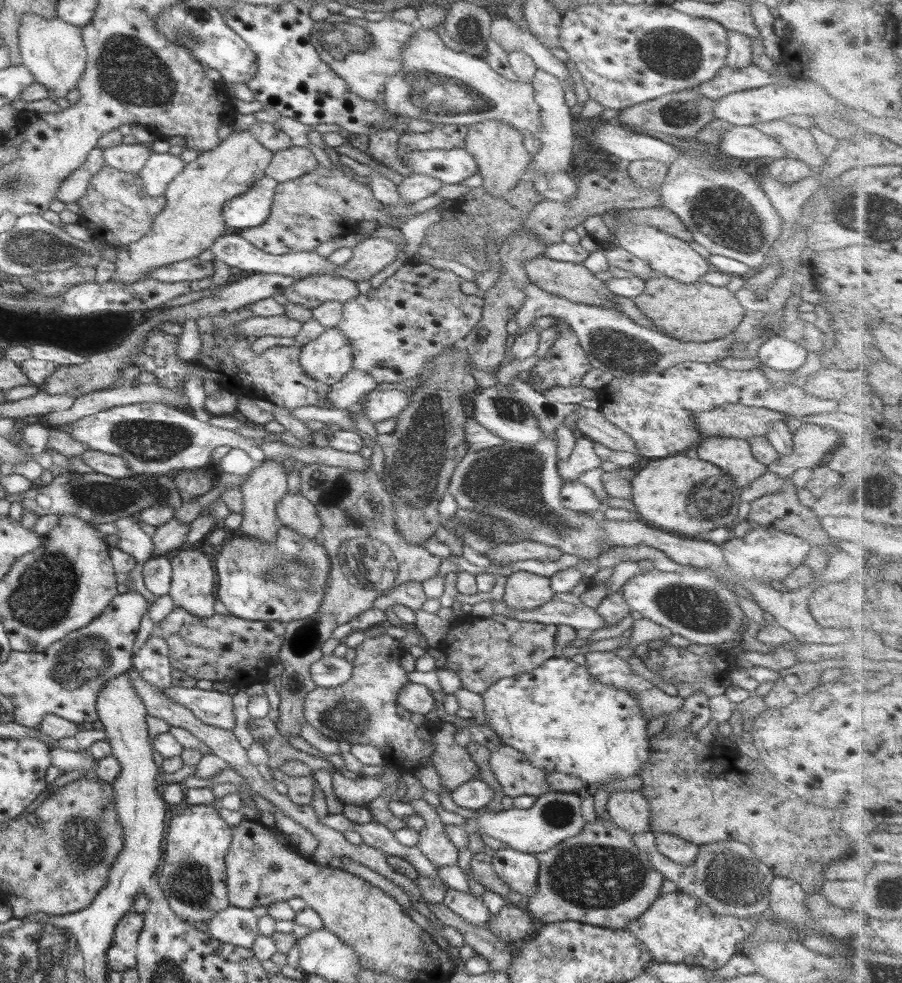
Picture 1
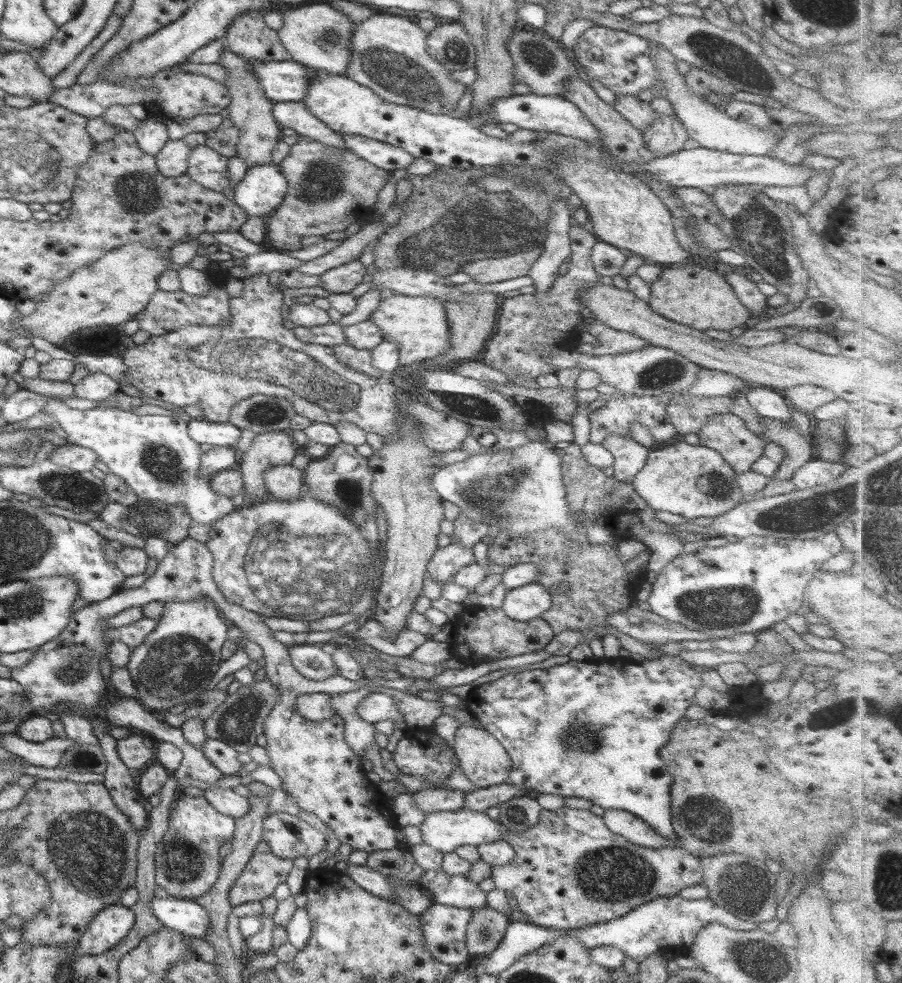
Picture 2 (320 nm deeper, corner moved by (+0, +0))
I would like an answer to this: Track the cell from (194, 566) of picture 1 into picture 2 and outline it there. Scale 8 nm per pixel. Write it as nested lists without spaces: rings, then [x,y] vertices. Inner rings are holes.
[[[199,597],[195,600],[190,600],[189,602],[165,602],[162,608],[161,616],[157,620],[156,627],[153,631],[147,634],[147,636],[139,642],[137,646],[130,649],[131,654],[129,655],[125,666],[128,670],[129,676],[131,677],[131,682],[133,682],[133,686],[135,687],[135,699],[142,708],[149,712],[153,710],[165,710],[170,706],[175,706],[176,703],[183,704],[183,702],[187,702],[197,690],[204,689],[211,676],[213,676],[215,670],[217,670],[219,663],[222,661],[219,650],[221,650],[221,644],[223,644],[223,641],[226,639],[226,632],[228,628],[229,624],[223,619],[220,612],[216,609],[216,606],[208,598]]]

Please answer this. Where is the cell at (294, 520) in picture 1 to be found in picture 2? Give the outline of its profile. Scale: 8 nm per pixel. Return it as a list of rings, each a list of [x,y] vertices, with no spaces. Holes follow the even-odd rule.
[[[290,464],[267,467],[262,479],[269,499],[289,502],[304,492],[303,472]]]

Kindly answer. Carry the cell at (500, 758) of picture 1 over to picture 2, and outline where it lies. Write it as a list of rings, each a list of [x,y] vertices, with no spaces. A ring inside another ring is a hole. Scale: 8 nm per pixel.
[[[470,723],[460,724],[456,728],[452,749],[457,757],[458,767],[475,788],[483,789],[501,784],[511,770],[512,764],[506,750],[486,730],[475,728]]]

